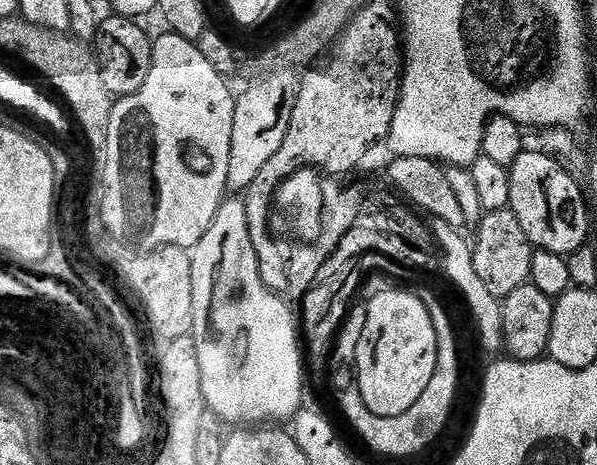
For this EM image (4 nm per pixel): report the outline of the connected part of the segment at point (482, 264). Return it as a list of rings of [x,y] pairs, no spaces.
[[[507,209],[485,213],[481,222],[475,226],[477,238],[472,238],[475,271],[479,271],[479,279],[487,283],[487,291],[498,299],[511,295],[517,287],[523,287],[531,275],[531,259],[534,247],[523,232],[519,219]]]

